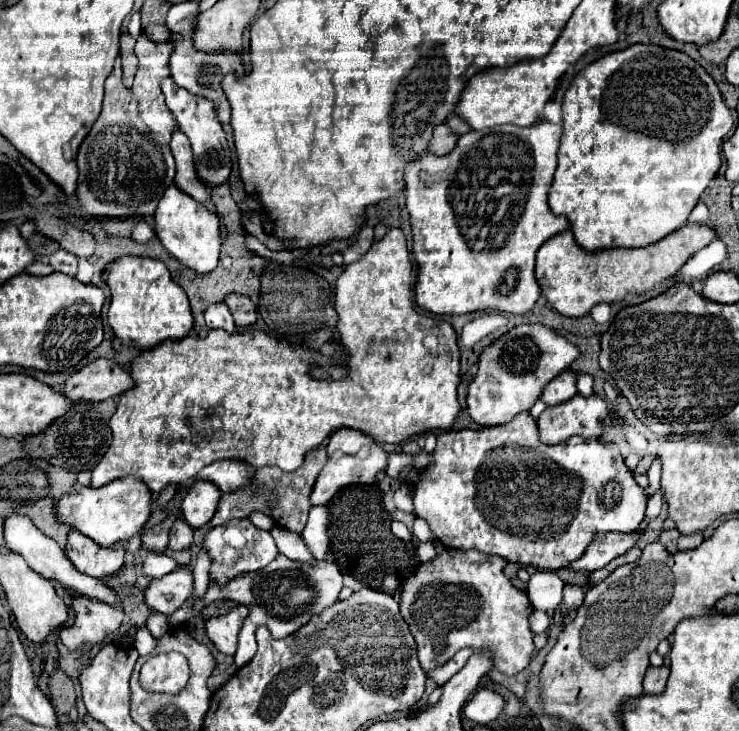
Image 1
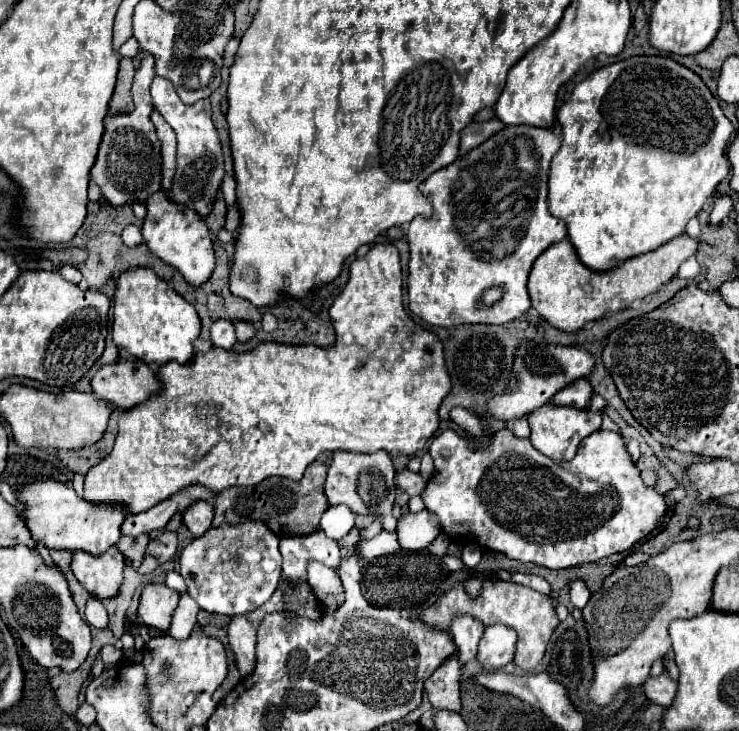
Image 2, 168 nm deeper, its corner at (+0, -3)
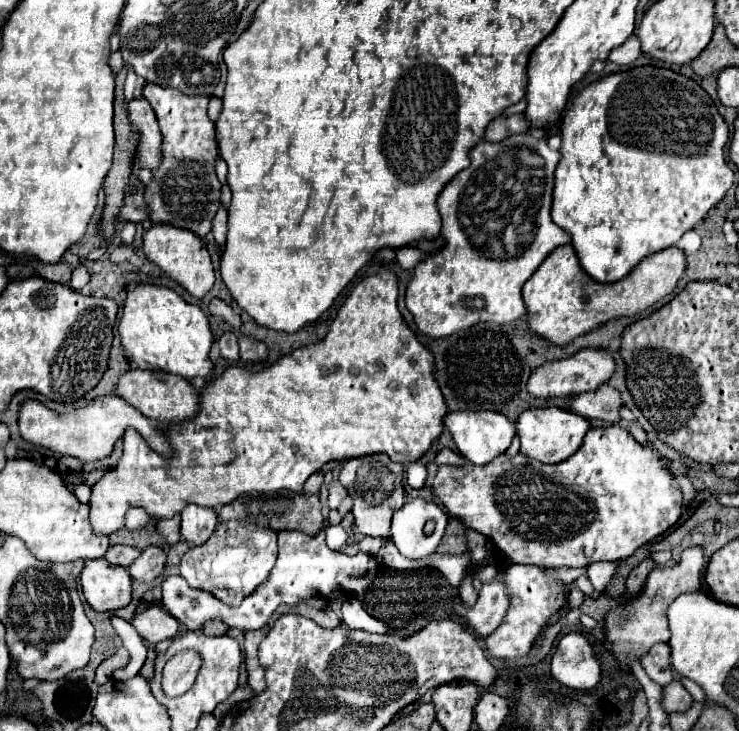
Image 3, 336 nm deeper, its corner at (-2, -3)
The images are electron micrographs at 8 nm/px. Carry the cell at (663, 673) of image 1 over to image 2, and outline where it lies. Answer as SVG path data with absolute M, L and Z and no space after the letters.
M669 674L647 678L643 688L645 688L647 698L653 704L659 704L663 708L669 708L673 704L673 700L675 700L675 694L677 694L677 682L673 682L669 678Z

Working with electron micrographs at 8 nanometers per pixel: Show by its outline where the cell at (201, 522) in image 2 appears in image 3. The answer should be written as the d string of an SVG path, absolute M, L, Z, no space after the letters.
M185 506L181 512L181 536L193 546L201 546L215 530L219 518L215 510L203 506Z

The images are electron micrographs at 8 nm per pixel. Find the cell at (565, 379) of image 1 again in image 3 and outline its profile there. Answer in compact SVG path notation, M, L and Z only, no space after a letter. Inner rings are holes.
M601 384L601 388L593 392L585 392L571 398L571 410L585 418L599 418L607 422L619 420L621 396L617 390L609 388L609 384ZM611 400L611 402L609 402Z

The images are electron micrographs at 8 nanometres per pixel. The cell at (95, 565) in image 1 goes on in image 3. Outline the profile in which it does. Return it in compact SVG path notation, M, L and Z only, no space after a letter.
M105 558L85 560L81 572L85 600L97 612L113 612L131 602L131 576L123 566L113 566Z

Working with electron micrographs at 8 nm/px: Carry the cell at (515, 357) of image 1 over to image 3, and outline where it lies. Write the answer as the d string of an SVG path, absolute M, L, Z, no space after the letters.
M583 348L583 350L579 350L577 354L573 354L569 358L537 366L537 370L533 370L533 374L529 376L527 390L529 390L529 396L533 396L533 398L573 396L573 394L597 390L603 382L607 382L611 378L613 370L615 370L615 360L611 358L611 354L607 354L605 350Z

